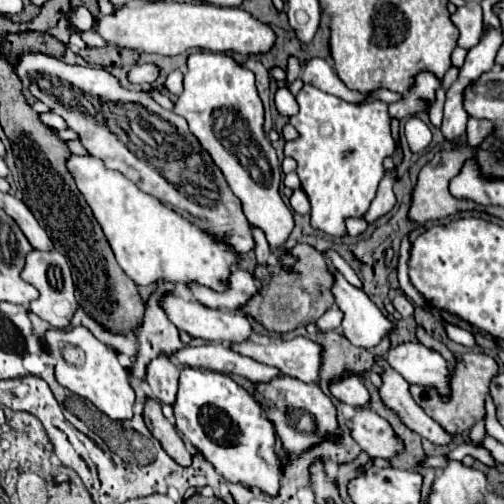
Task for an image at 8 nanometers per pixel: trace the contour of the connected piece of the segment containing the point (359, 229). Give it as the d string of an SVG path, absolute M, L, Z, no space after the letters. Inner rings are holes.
M352 218L352 220L346 220L347 232L350 236L357 237L361 235L368 227L368 222L364 218Z

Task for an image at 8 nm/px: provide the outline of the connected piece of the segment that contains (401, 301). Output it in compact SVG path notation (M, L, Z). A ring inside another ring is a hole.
M398 294L398 296L394 298L394 308L396 308L404 318L408 318L408 316L414 314L414 306L412 306L412 302L410 302L404 294Z

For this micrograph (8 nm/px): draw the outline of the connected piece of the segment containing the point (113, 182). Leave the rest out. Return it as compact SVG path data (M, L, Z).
M70 156L68 168L78 190L86 196L94 218L102 226L118 264L138 286L182 282L186 286L200 284L216 292L228 290L230 276L242 260L234 246L166 208L154 196L142 192L122 172L108 170L104 162L94 156Z

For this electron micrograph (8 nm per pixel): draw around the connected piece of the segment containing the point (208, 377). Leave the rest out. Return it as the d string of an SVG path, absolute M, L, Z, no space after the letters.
M184 366L180 372L178 404L174 404L174 416L178 432L190 440L228 482L242 484L246 488L258 488L268 496L278 496L282 466L274 452L274 426L262 414L262 408L252 398L252 394L236 384L230 376Z

